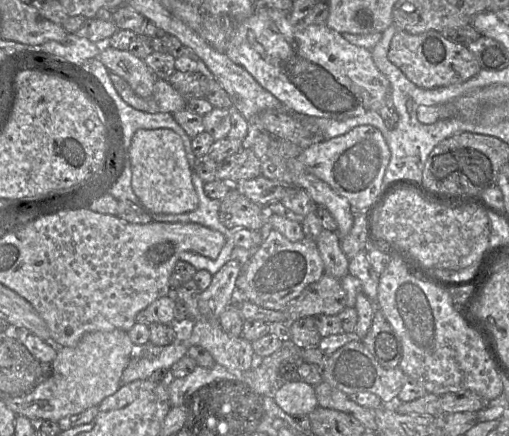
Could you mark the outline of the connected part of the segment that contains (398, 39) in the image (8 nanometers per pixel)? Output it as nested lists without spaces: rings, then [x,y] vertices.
[[[398,30],[391,39],[388,59],[417,87],[434,89],[462,84],[475,77],[481,66],[468,47],[447,39],[438,31],[409,34]]]

